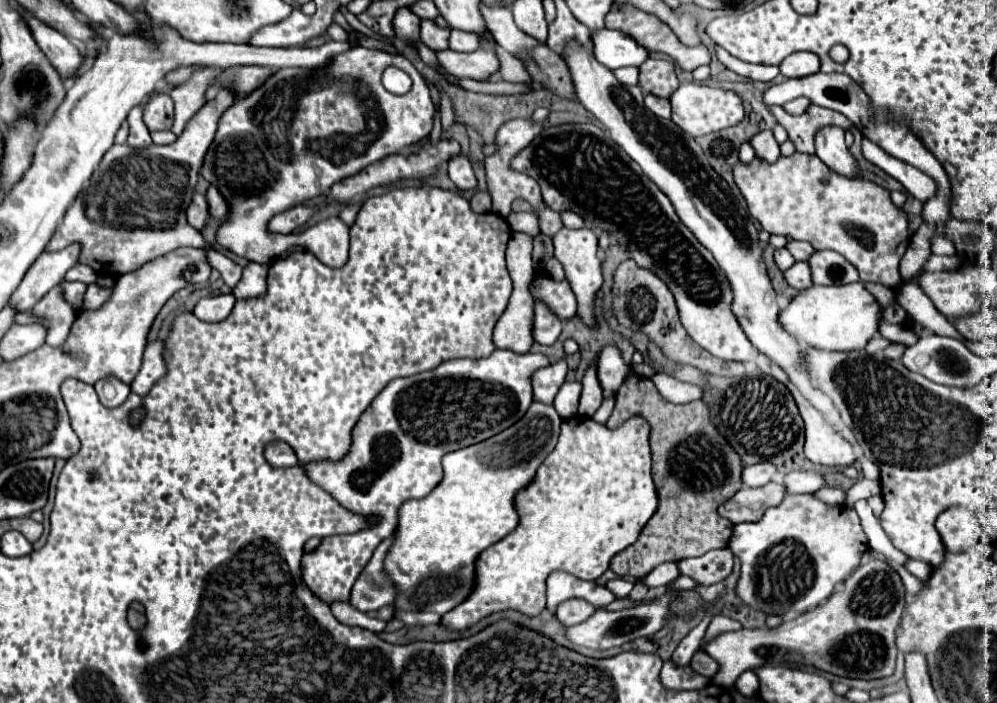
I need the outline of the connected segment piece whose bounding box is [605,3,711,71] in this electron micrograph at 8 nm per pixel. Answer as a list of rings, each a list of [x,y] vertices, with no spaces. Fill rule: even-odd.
[[[613,5],[613,9],[607,13],[605,17],[605,27],[611,27],[611,29],[617,29],[629,37],[633,37],[639,45],[643,45],[647,51],[663,51],[667,53],[669,57],[673,57],[675,61],[681,63],[681,67],[685,71],[693,71],[697,69],[699,65],[705,65],[711,61],[711,51],[705,45],[699,45],[699,47],[685,47],[683,43],[679,43],[677,35],[671,31],[669,25],[665,25],[659,17],[651,15],[651,13],[645,13],[645,11],[639,11],[631,5]]]

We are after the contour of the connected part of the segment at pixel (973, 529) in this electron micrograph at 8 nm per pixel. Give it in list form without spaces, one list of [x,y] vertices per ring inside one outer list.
[[[951,507],[937,517],[935,523],[947,553],[963,553],[977,545],[981,537],[979,519],[963,507]]]

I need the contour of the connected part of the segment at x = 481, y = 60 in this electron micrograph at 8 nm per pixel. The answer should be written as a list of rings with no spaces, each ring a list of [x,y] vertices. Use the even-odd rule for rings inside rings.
[[[481,47],[471,53],[457,53],[443,49],[437,53],[441,67],[455,77],[469,77],[475,81],[487,81],[499,71],[499,59],[489,47]]]

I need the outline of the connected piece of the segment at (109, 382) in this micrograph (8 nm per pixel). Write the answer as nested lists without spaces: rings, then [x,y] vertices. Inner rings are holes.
[[[115,377],[97,381],[95,383],[95,391],[97,391],[97,395],[99,395],[99,399],[101,399],[101,403],[105,407],[117,407],[117,405],[121,405],[127,399],[127,395],[131,393],[129,385],[123,383],[123,381],[119,381],[119,379],[115,379]]]

